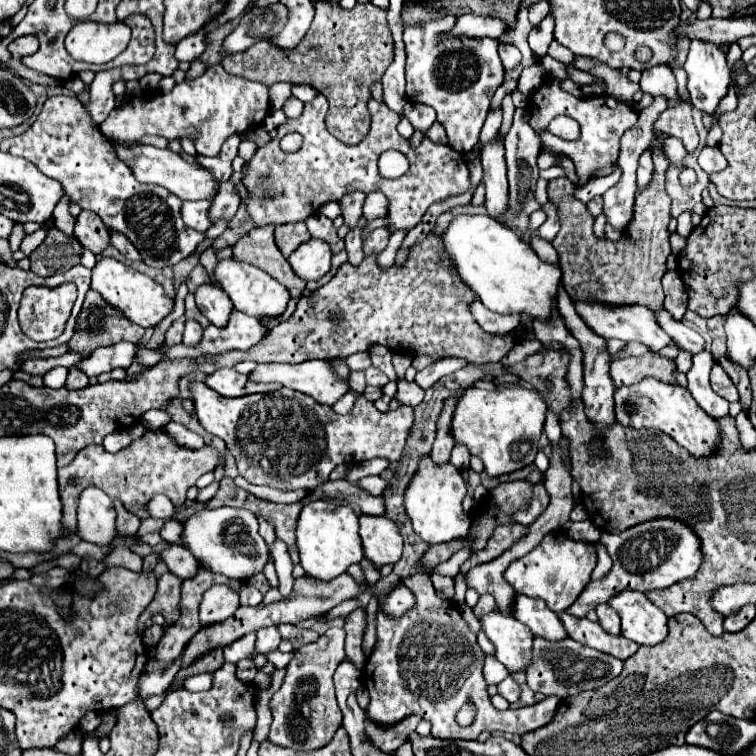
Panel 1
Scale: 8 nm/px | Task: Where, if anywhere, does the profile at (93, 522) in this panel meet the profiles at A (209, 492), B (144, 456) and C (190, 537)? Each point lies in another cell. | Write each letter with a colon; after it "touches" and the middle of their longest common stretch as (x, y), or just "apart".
A: apart
B: touches (82, 491)
C: apart

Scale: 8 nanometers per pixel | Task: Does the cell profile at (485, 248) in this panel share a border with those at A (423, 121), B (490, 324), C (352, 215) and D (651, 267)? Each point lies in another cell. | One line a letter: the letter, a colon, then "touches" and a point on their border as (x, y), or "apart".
A: apart
B: touches (496, 311)
C: apart
D: touches (561, 273)

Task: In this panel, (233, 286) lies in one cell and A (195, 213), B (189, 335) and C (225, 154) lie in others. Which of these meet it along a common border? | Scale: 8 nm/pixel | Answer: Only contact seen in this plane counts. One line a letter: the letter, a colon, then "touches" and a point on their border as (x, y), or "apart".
A: apart
B: apart
C: apart

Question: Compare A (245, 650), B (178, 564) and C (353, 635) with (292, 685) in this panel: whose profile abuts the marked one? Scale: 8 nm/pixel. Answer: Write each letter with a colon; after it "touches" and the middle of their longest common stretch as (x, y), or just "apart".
A: apart
B: apart
C: touches (344, 643)

